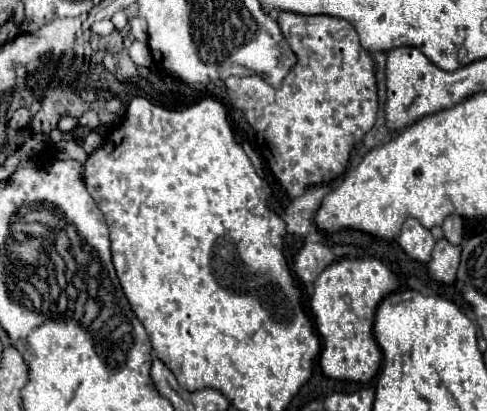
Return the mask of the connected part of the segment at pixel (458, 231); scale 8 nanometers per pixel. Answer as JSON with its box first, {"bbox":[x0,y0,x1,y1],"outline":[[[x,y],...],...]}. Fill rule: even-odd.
{"bbox":[443,215,463,245],"outline":[[[449,215],[443,223],[443,233],[445,233],[445,239],[449,243],[459,245],[461,237],[463,237],[463,219],[457,215]]]}

